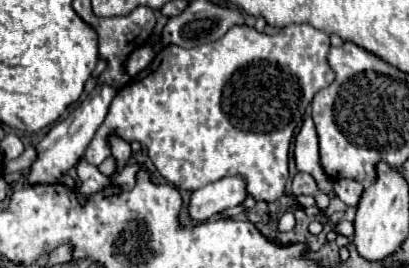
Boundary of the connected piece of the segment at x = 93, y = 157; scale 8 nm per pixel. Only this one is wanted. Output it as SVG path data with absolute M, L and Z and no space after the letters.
M301 23L301 25L287 25L281 33L277 35L265 35L265 33L259 33L255 27L249 27L249 25L233 25L221 39L217 41L211 41L211 43L205 43L205 45L197 45L197 47L191 47L191 49L185 49L185 47L179 47L179 45L167 45L163 47L155 59L151 61L151 65L141 71L139 75L131 77L131 81L117 91L115 99L111 101L111 107L109 107L109 113L103 121L103 125L97 129L97 135L93 137L91 145L87 147L87 153L83 155L85 161L89 161L91 165L101 165L109 155L109 145L107 145L107 135L109 133L117 133L121 135L125 141L133 141L137 139L141 145L147 147L147 153L153 161L153 165L157 167L157 171L175 187L179 189L189 189L189 191L195 191L211 181L217 181L225 175L243 175L247 179L247 191L249 195L253 195L257 201L275 201L281 197L281 193L285 191L285 183L289 179L289 169L287 169L287 161L289 161L289 147L291 147L291 139L295 135L295 129L301 125L303 121L303 115L305 115L305 109L311 105L313 97L317 91L329 87L335 79L335 73L333 69L329 67L327 63L327 55L329 55L329 35L323 33L321 29L315 29L313 25L309 23Z

